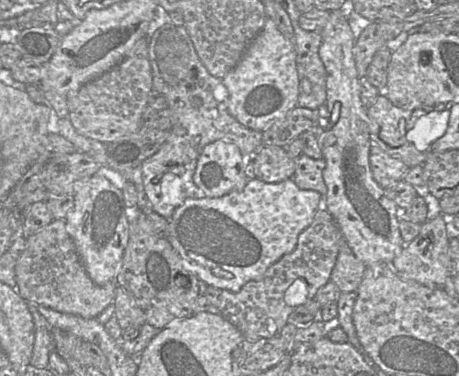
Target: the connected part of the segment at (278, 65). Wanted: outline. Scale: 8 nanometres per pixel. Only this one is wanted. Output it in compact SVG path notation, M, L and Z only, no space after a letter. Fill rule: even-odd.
M267 18L261 32L250 42L244 55L223 79L228 92L228 111L244 126L263 131L276 121L283 119L292 109L299 107L299 77L296 66L297 52L293 42L287 40L279 31L276 23Z

